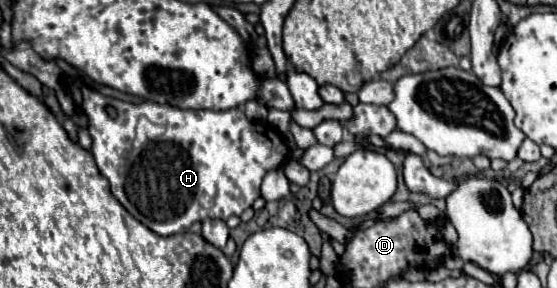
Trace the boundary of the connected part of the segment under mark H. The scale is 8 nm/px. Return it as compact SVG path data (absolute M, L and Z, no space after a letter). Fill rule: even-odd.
M69 79L69 87L71 87L73 99L79 103L79 107L89 117L89 135L93 139L91 153L95 157L95 163L97 163L101 175L109 181L113 197L137 221L141 221L145 227L149 227L153 233L157 233L161 237L169 237L169 235L187 231L191 223L203 221L207 217L221 219L221 221L227 221L231 215L239 217L259 197L259 187L261 187L263 175L271 169L285 165L289 159L289 149L287 149L281 133L271 123L249 121L239 107L225 109L225 111L205 111L205 109L193 111L193 109L177 109L171 105L157 105L157 103L149 103L149 101L145 101L141 105L133 105L127 101L105 97L75 79ZM107 107L113 107L117 111L115 119L109 117ZM141 117L147 117L151 123L157 123L165 129L159 143L155 143L151 149L147 149L147 153L137 151L133 147L135 127Z

